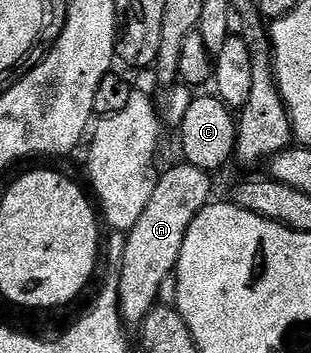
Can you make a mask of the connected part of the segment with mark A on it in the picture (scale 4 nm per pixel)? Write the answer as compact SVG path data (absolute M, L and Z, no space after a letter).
M185 162L177 163L172 165L167 172L165 169L159 175L156 190L152 190L152 198L148 198L148 206L144 206L144 214L140 214L140 218L133 220L129 225L130 233L124 236L120 257L122 265L119 266L118 277L116 277L118 305L123 324L134 330L141 329L144 318L148 318L150 311L159 303L160 286L164 286L166 278L175 275L180 262L180 250L184 250L184 234L188 234L188 226L192 226L196 214L200 214L200 210L204 210L212 200L210 196L211 173Z

